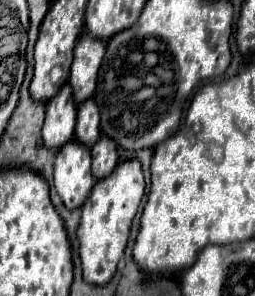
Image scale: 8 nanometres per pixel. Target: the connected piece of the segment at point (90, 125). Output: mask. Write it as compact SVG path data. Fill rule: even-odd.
M86 99L78 105L78 117L76 117L76 131L74 137L82 141L82 145L90 147L100 137L100 115L98 105L94 99Z

